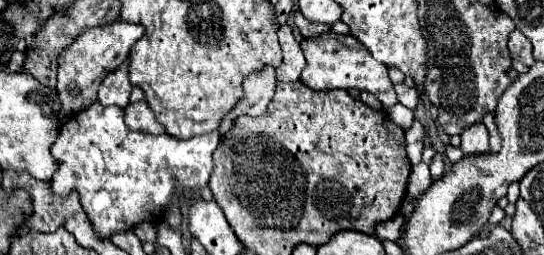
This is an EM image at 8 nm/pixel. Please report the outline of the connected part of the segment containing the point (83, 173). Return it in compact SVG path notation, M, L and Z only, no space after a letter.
M96 101L60 125L60 135L50 149L58 161L50 189L62 197L76 191L98 237L110 239L116 233L134 229L142 221L154 221L176 191L180 193L180 205L184 197L194 197L208 183L212 153L218 143L218 129L192 139L134 133L124 125L120 107L102 107Z

